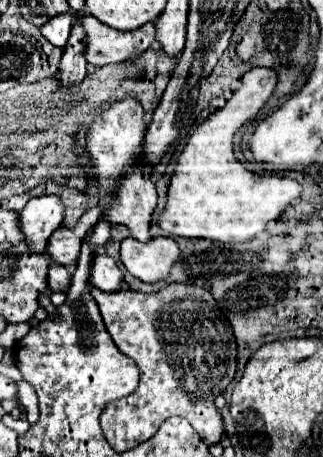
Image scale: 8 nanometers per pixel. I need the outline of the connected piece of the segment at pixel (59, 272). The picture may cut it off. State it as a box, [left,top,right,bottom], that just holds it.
[48,264,70,292]

